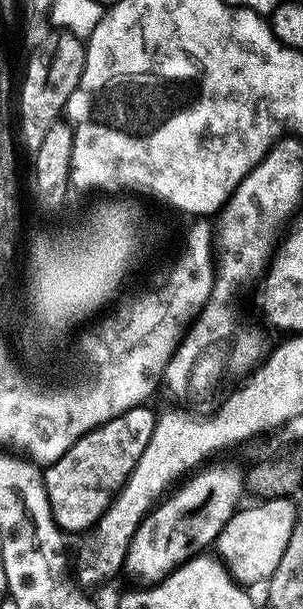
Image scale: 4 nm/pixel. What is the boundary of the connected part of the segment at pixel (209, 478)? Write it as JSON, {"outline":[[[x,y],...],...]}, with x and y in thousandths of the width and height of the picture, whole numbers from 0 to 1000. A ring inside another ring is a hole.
{"outline":[[[726,759],[716,765],[700,764],[677,764],[670,768],[650,770],[630,782],[611,783],[601,795],[584,796],[551,816],[518,824],[495,842],[475,849],[455,874],[436,882],[436,892],[422,895],[409,921],[409,936],[436,941],[449,949],[465,949],[459,952],[465,957],[525,956],[607,923],[620,923],[653,910],[677,908],[690,901],[686,895],[696,898],[716,888],[759,851],[795,836],[792,816],[805,811],[805,801],[812,808],[809,773],[792,773],[766,759]]]}

